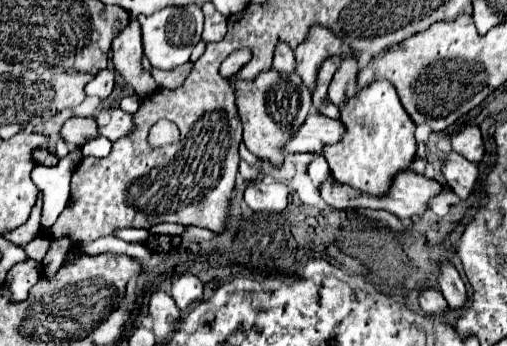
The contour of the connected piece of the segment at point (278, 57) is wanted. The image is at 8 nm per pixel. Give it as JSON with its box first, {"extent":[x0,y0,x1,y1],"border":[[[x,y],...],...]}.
{"extent":[272,43,294,73],"border":[[[278,43],[278,49],[274,49],[272,67],[280,73],[292,73],[294,71],[294,51],[288,47],[288,43]]]}

